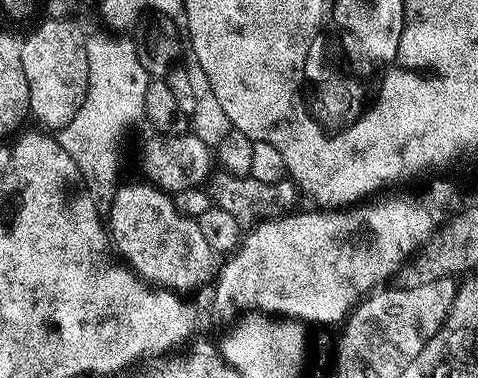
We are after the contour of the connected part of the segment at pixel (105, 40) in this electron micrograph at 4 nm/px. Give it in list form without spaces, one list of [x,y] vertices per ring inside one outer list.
[[[107,31],[85,37],[87,52],[86,98],[77,115],[56,137],[79,170],[81,185],[97,210],[106,212],[112,206],[118,179],[118,148],[128,124],[140,118],[150,76],[142,65],[139,47],[126,36]]]

